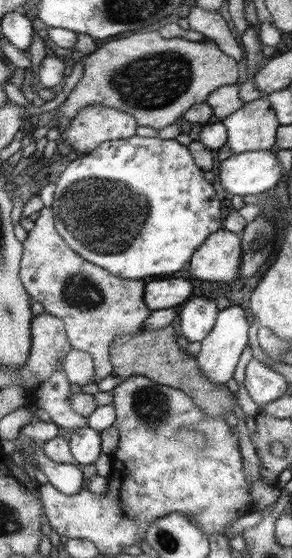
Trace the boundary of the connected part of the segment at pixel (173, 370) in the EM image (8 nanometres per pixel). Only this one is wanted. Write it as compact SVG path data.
M173 326L157 331L141 331L137 334L122 335L110 345L112 373L120 380L142 375L159 385L165 385L184 391L207 417L225 417L225 413L234 409L236 401L229 388L211 383L200 371L197 360L181 350L177 344Z

